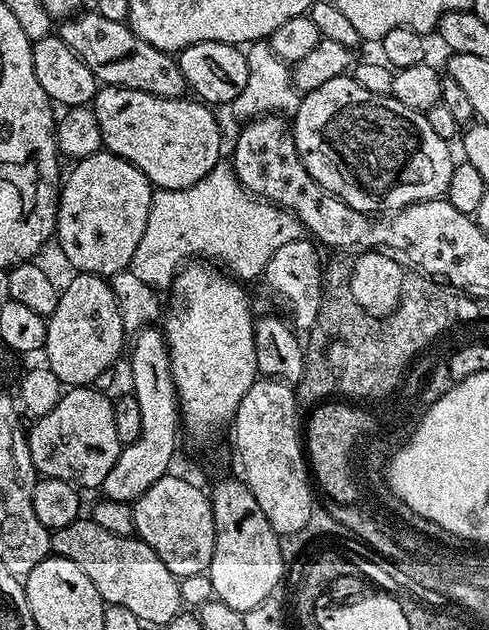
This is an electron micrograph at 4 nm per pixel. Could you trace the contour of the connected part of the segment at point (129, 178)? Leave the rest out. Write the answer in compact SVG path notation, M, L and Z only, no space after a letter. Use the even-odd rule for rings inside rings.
M100 150L92 153L88 157L77 160L73 164L74 167L70 171L70 176L65 176L64 182L61 184L58 192L58 225L56 228L56 247L57 250L63 251L68 260L74 266L75 272L84 275L100 275L103 277L111 277L121 271L127 270L132 261L132 255L136 253L136 245L140 245L140 237L144 237L144 225L148 225L148 209L152 205L152 197L155 188L148 181L148 177L144 177L144 173L140 173L140 169L136 169L136 165L132 165L128 161L124 161L124 157L116 157L108 150Z

